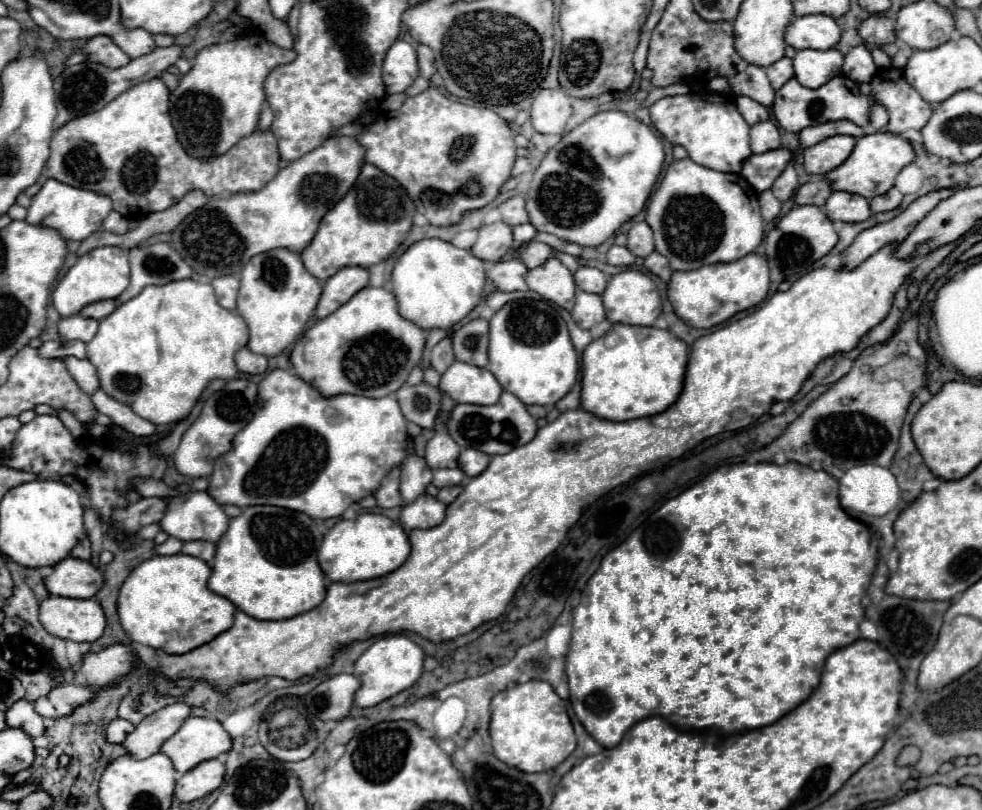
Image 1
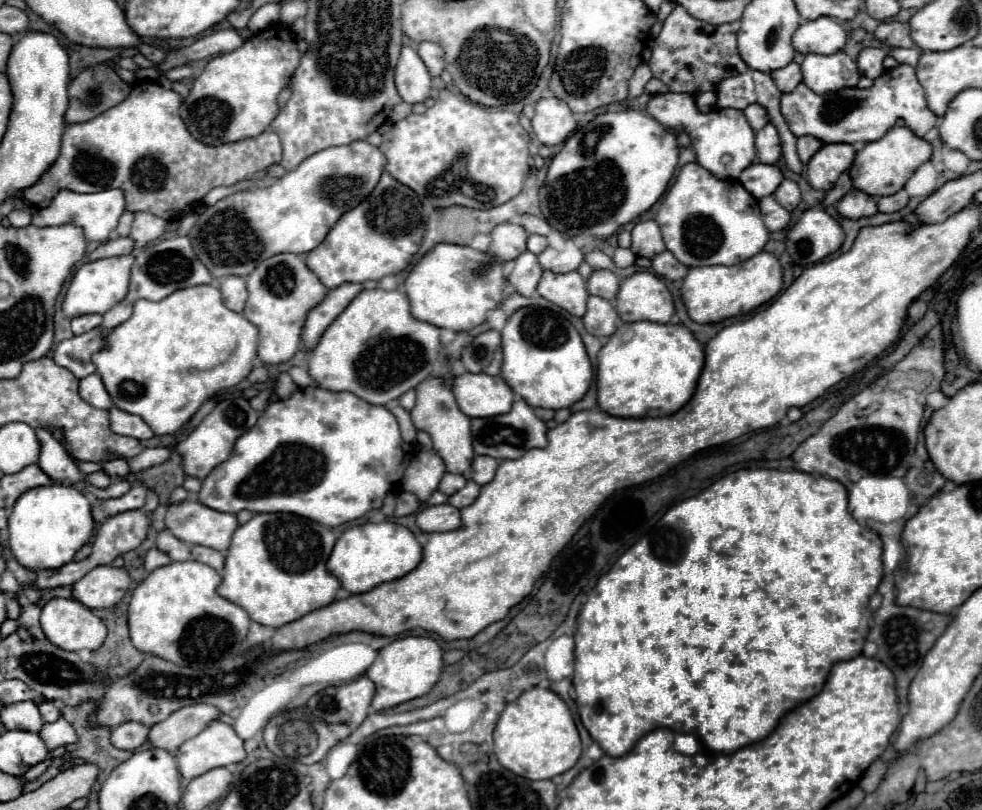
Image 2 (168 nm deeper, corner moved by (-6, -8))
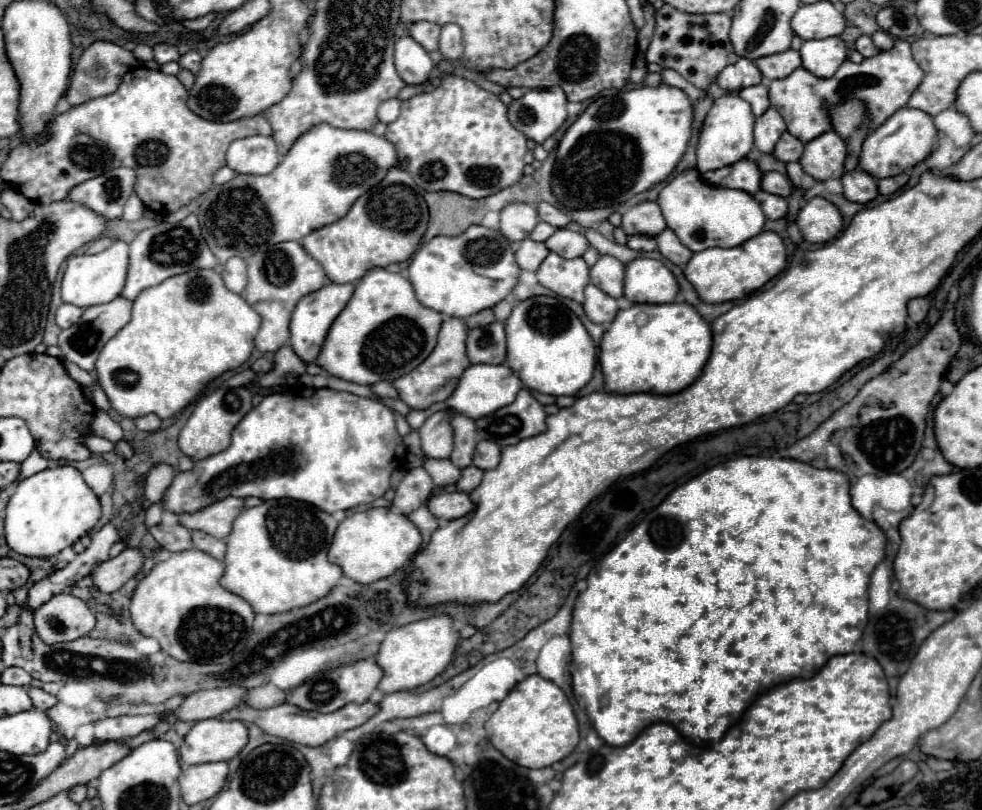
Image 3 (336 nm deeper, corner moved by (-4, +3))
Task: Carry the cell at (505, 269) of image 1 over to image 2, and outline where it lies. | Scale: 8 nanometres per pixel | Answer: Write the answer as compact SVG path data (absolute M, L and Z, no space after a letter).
M523 252L515 260L515 268L509 274L509 284L515 288L515 292L523 296L535 296L541 274L543 270L541 270L541 264L537 262L537 256L531 252Z

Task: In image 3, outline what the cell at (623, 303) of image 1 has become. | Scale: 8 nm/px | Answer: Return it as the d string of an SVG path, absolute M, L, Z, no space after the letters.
M639 257L625 267L625 299L631 303L673 303L679 285L673 273L657 259Z

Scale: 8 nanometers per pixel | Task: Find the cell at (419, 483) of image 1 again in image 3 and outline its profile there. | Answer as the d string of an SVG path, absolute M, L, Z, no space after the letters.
M449 411L433 413L421 427L421 451L427 459L447 459L453 451L453 431L449 425Z

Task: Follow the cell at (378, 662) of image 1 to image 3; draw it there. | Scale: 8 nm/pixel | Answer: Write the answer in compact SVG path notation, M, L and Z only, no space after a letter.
M437 615L437 617L429 617L423 621L415 621L391 629L385 635L379 653L375 657L377 665L385 673L377 689L383 693L395 693L395 691L407 691L429 683L449 665L457 643L459 643L459 633L453 627L453 619L449 619L447 615Z

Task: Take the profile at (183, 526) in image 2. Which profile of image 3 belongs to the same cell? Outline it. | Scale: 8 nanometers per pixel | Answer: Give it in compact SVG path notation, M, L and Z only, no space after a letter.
M227 497L211 503L195 513L179 513L179 523L187 529L197 529L217 539L225 539L231 533L231 523L243 511L243 499Z

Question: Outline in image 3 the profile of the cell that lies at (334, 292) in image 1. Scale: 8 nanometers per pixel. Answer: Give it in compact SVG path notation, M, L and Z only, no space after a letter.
M329 283L325 287L321 287L319 291L313 291L309 295L305 295L291 317L291 345L293 351L305 361L305 363L313 363L319 355L319 347L323 345L323 339L327 335L327 327L331 327L335 315L339 315L339 311L343 311L343 307L347 305L347 301L353 295L353 283Z

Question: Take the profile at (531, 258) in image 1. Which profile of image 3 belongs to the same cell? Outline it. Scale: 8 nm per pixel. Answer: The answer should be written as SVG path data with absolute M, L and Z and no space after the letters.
M557 229L547 241L545 241L547 249L561 255L563 259L575 259L581 257L585 253L585 249L589 247L587 239L583 233L577 233L573 229Z

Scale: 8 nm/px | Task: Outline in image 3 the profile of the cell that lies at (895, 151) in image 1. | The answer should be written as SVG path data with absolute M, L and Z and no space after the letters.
M901 107L895 111L881 127L871 131L867 139L863 141L863 151L859 155L859 169L869 173L875 179L885 179L885 177L895 177L917 163L921 163L933 149L937 129L933 127L931 115L919 111L919 109L907 109Z

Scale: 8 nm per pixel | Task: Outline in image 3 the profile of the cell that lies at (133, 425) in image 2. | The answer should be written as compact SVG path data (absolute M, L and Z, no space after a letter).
M143 415L143 417L133 419L133 423L141 431L157 431L159 425L161 425L161 419L157 415Z

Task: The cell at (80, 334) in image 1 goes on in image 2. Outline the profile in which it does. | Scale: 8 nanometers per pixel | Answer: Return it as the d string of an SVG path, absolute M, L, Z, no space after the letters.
M187 236L163 238L161 242L147 244L145 250L139 252L139 256L135 258L135 262L131 266L129 294L125 296L125 300L121 300L119 304L115 304L107 314L103 314L103 324L101 324L103 334L107 334L115 326L123 324L131 316L133 304L137 300L141 300L141 298L147 298L147 300L163 300L169 294L173 294L175 290L197 286L197 284L209 284L211 280L213 280L213 276L209 274L209 270L205 270L205 264L193 254L193 246L191 246L191 242L189 242Z

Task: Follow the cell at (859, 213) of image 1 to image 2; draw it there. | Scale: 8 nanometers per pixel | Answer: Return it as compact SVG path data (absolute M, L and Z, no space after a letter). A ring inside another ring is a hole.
M851 190L849 194L845 194L845 198L841 198L837 210L839 210L841 216L857 220L857 218L863 218L863 216L877 214L877 202L861 190ZM853 196L861 196L861 198L853 198Z

